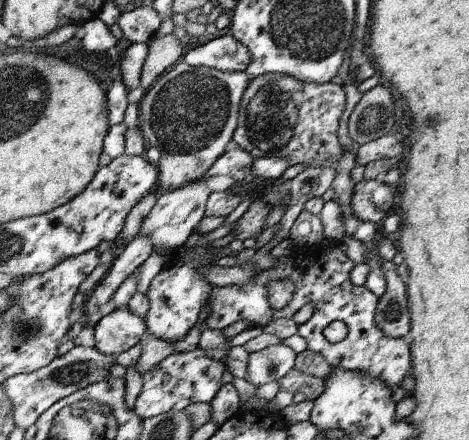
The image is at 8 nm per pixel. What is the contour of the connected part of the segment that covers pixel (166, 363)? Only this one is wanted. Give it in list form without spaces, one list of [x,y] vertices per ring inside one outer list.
[[[199,347],[193,351],[166,356],[158,366],[148,372],[142,372],[144,386],[136,398],[134,412],[144,420],[167,411],[183,410],[197,402],[211,403],[223,387],[221,378],[226,369],[222,361],[208,357],[206,350]]]

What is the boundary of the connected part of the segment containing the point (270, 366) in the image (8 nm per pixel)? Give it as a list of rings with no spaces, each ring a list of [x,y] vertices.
[[[271,345],[249,354],[246,381],[261,386],[282,379],[295,366],[297,354],[290,346]]]

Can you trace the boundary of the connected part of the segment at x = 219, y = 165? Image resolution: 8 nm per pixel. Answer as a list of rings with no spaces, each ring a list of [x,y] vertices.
[[[240,147],[230,148],[224,151],[216,162],[206,172],[208,176],[231,176],[236,182],[246,182],[253,180],[254,176],[251,172],[251,166],[254,158],[249,152],[242,150]]]

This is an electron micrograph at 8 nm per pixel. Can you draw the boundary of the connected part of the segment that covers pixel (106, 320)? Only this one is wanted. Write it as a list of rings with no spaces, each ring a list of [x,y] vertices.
[[[116,308],[95,325],[95,348],[104,355],[119,355],[140,343],[147,333],[145,320],[127,308]]]

